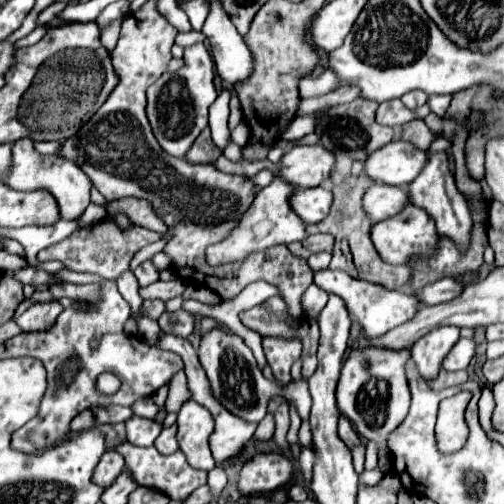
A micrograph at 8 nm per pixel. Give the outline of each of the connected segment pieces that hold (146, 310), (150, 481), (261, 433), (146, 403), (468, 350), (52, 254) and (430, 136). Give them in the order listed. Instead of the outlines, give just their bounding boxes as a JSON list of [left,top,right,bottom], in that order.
[[142,299,166,319],[112,441,206,499],[254,415,274,441],[130,397,158,419],[442,337,476,371],[40,219,160,279],[400,119,440,151]]

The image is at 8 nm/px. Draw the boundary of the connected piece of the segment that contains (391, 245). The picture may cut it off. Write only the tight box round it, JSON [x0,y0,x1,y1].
[370,205,438,265]

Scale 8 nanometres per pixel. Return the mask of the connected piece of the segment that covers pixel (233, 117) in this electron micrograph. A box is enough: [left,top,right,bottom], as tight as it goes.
[228,95,242,129]

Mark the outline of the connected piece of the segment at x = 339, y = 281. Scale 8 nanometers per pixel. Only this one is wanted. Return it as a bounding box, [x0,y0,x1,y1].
[314,269,420,339]

